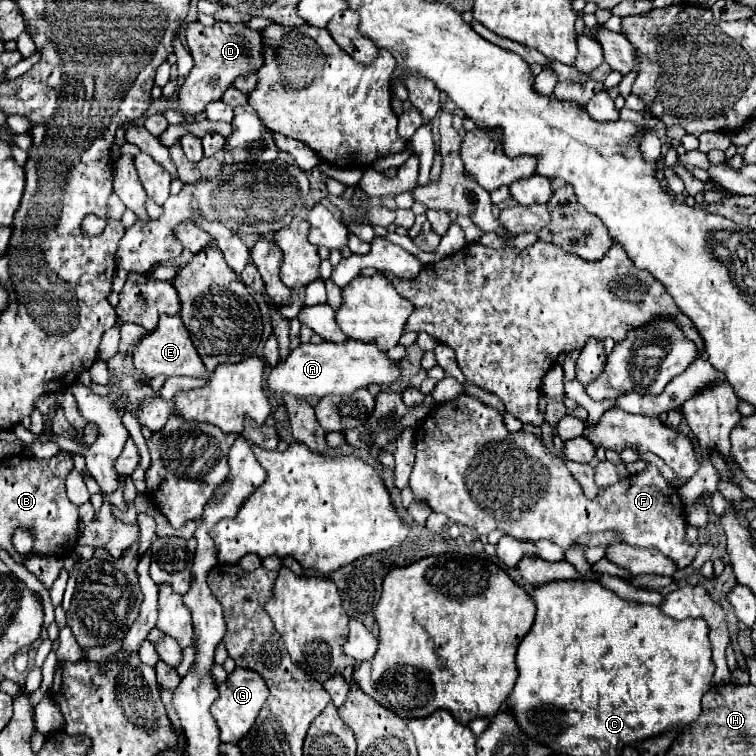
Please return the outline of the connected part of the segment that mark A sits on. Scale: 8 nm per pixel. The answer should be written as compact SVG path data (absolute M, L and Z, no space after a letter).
M347 340L343 344L321 342L321 344L299 344L289 352L285 360L279 360L277 366L267 374L267 386L273 394L283 396L291 394L297 398L307 396L349 396L359 388L367 388L369 384L391 384L399 376L397 364L393 364L383 350L379 350L371 342Z

